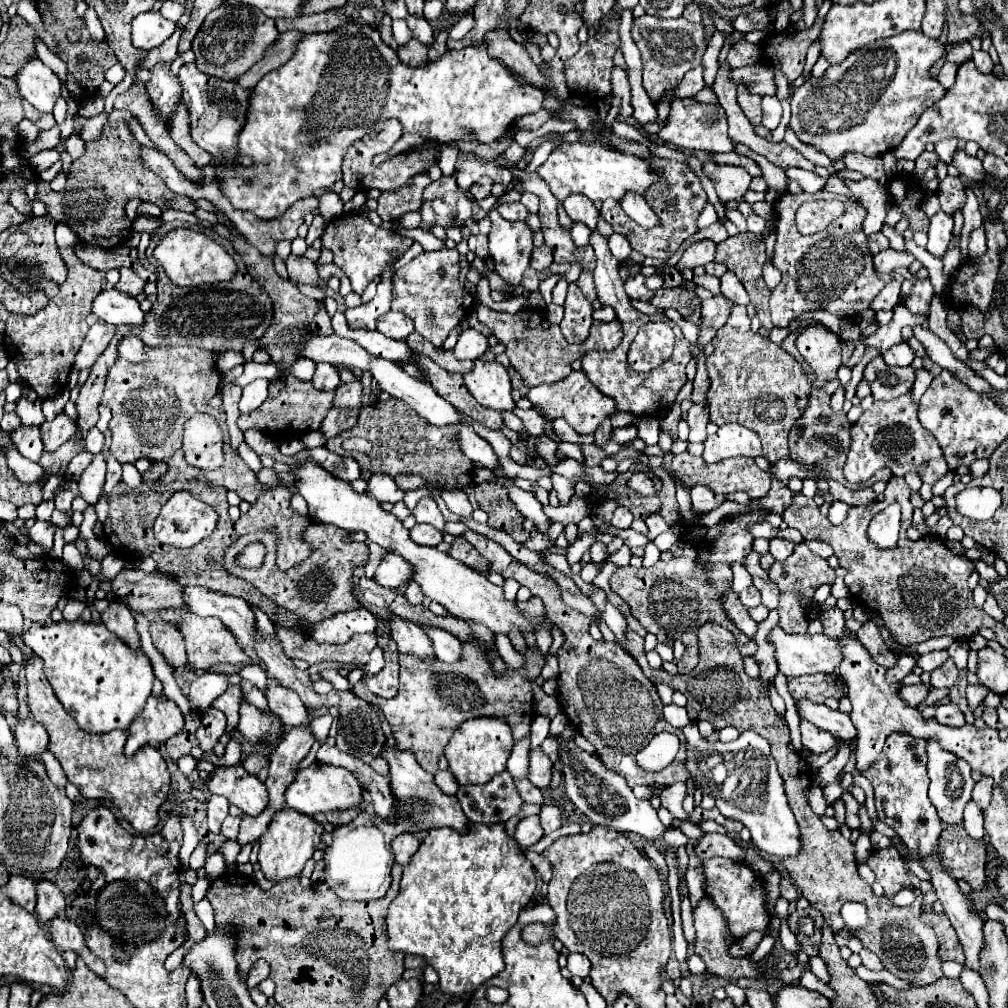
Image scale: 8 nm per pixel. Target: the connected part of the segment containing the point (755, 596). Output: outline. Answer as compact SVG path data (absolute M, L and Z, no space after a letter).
M752 585L752 587L748 587L748 589L744 589L744 591L740 593L740 601L742 601L746 607L756 607L756 605L760 605L760 591Z

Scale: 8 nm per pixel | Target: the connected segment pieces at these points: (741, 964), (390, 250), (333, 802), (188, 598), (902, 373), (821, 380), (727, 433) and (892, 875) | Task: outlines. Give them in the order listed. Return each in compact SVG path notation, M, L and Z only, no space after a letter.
M702 897L696 907L694 907L694 927L696 927L696 943L694 943L694 953L706 963L706 969L714 975L720 975L724 977L726 981L734 981L738 977L744 977L744 979L760 979L760 977L768 977L772 979L772 983L766 987L766 993L770 997L776 997L776 993L786 987L788 983L780 981L778 979L778 967L774 967L776 963L768 959L762 959L762 961L752 961L750 955L744 955L744 957L732 957L730 955L730 947L734 943L738 943L736 937L732 937L732 933L728 933L728 923L726 923L726 917L720 915L720 909L714 905L714 901L710 901L710 897Z
M348 213L348 215L342 215L340 219L334 219L328 223L328 227L322 235L322 243L324 243L324 247L334 251L334 263L348 275L348 279L352 283L352 291L362 295L366 285L372 283L376 277L380 277L388 265L396 263L412 247L414 241L376 227L368 219L366 213L352 213L352 215Z
M314 763L306 769L300 769L294 777L294 781L288 785L286 793L286 805L306 813L306 815L316 815L316 813L328 813L328 811L344 811L350 807L356 807L362 801L362 787L358 779L344 767L336 765L324 765L324 763Z
M184 587L184 603L192 613L198 613L200 617L218 617L224 621L226 627L235 635L240 645L246 645L246 653L252 659L260 657L256 655L252 647L252 631L254 631L254 613L250 611L250 605L232 595L220 595L212 589L204 587Z
M882 357L874 359L864 369L864 379L870 381L874 399L894 399L908 393L916 379L914 367L888 367Z
M812 325L802 331L796 339L796 347L800 355L808 361L814 373L814 385L824 387L828 381L836 379L838 369L842 367L840 355L840 339L824 325Z
M738 423L722 425L714 435L708 435L708 439L704 441L704 447L706 449L702 457L706 463L716 463L738 455L758 457L762 451L758 435L746 427L740 427Z
M890 845L886 849L872 851L866 863L874 871L876 881L884 887L886 897L892 897L898 891L902 891L906 887L912 887L912 889L922 891L922 895L924 895L922 909L932 911L932 903L936 901L936 893L932 889L932 883L930 881L920 881L910 869L906 869L906 865L900 859L900 853L896 851L894 845Z

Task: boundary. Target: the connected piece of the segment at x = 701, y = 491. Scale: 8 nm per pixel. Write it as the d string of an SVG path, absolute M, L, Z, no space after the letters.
M694 485L690 495L692 495L692 507L698 513L710 513L726 501L726 495L712 493L712 489L704 489L704 485Z

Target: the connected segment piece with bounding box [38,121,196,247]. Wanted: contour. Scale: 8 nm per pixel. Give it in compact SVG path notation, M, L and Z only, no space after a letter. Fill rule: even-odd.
M118 121L118 125L114 123L114 127L106 125L106 131L100 141L86 143L86 153L72 163L72 171L64 193L54 193L48 187L48 183L38 181L38 195L40 201L48 205L48 213L56 221L66 221L70 229L78 233L78 237L100 239L102 247L126 243L130 233L130 221L124 213L124 205L134 197L142 201L152 201L162 211L166 209L178 209L188 213L196 211L196 205L188 197L172 193L158 175L144 167L140 143L134 139L130 125L126 121ZM102 237L108 237L106 245Z

